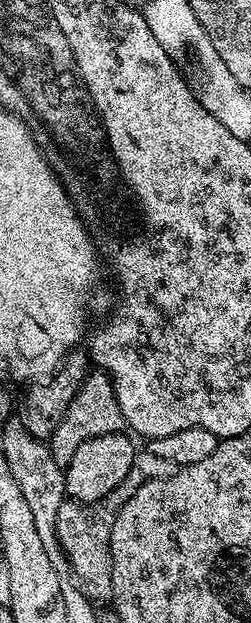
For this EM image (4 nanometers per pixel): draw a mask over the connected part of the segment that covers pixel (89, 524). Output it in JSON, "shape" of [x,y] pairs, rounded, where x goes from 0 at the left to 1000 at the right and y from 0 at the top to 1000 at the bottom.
{"shape":[[[586,724],[546,726],[534,743],[518,756],[502,756],[502,769],[438,788],[398,804],[291,804],[263,801],[247,814],[231,814],[231,872],[263,891],[263,897],[287,912],[287,921],[319,934],[339,957],[371,968],[394,965],[426,966],[446,955],[446,886],[438,884],[438,852],[454,852],[454,833],[470,833],[470,820],[598,769],[677,769],[677,762],[701,759],[709,748],[677,737],[645,737],[633,730],[614,730]]]}

